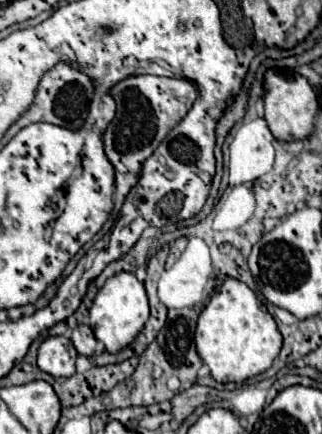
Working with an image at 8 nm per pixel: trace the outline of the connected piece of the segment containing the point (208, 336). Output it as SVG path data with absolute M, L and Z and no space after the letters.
M227 278L199 314L195 328L197 354L217 382L243 382L265 372L281 350L281 334L257 294L237 278Z

